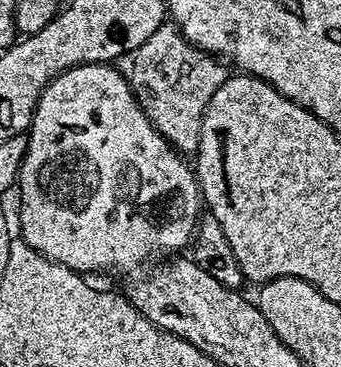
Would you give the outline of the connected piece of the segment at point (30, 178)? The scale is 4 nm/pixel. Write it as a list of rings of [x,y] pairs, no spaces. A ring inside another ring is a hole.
[[[85,64],[84,66],[75,66],[71,70],[61,72],[53,81],[43,89],[43,95],[39,97],[39,103],[35,109],[35,115],[31,121],[31,128],[26,135],[27,139],[27,154],[23,158],[23,163],[19,169],[19,180],[17,183],[17,191],[19,190],[19,230],[24,242],[27,242],[35,250],[40,250],[49,260],[53,260],[57,264],[61,264],[65,268],[75,271],[77,274],[91,276],[94,270],[135,270],[150,254],[163,254],[159,256],[171,256],[176,252],[183,252],[190,247],[192,238],[195,237],[195,227],[205,210],[203,193],[199,187],[199,178],[195,175],[192,163],[188,161],[184,155],[180,154],[174,146],[170,146],[165,140],[165,136],[161,136],[161,132],[157,132],[157,128],[151,125],[150,120],[145,116],[145,112],[141,108],[141,104],[135,99],[135,93],[131,91],[131,83],[119,70],[114,70],[116,67],[111,64]]]

